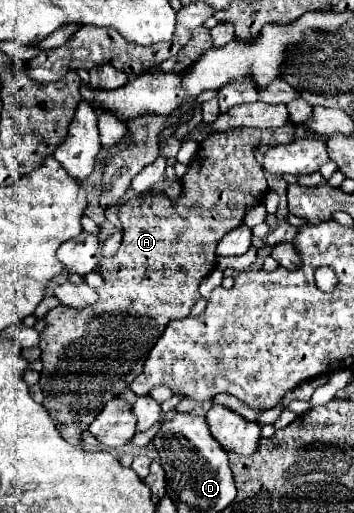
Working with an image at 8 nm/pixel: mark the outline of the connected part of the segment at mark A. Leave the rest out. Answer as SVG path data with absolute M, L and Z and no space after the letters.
M286 124L282 128L276 128L272 132L260 132L260 130L252 130L252 128L236 128L236 130L228 130L228 132L214 132L210 134L202 144L200 144L200 152L198 156L192 160L190 164L190 170L188 174L182 178L182 194L176 202L172 201L165 194L160 192L146 192L138 198L132 198L132 200L124 200L120 204L120 210L118 210L118 218L122 222L122 244L118 248L118 252L110 258L100 258L100 266L98 266L98 274L104 278L104 286L98 288L98 302L92 304L90 308L84 308L84 310L72 310L72 308L66 308L66 306L56 306L54 310L50 310L46 314L46 328L44 332L40 332L40 350L42 350L42 372L40 372L40 386L42 386L42 392L44 392L44 408L48 410L52 422L56 424L56 428L60 430L62 438L68 440L68 444L74 444L76 448L82 446L82 432L88 428L88 424L98 416L98 412L104 408L104 404L112 398L116 398L118 394L122 394L130 384L132 380L142 372L142 366L148 358L148 352L154 348L154 344L158 342L158 338L162 336L162 332L166 330L166 324L174 318L186 318L192 310L192 306L196 304L196 300L200 298L200 292L198 292L198 286L200 286L200 280L204 276L208 276L214 268L216 268L216 246L218 246L218 240L234 230L236 226L242 224L244 220L244 214L254 208L256 204L262 204L266 192L268 192L268 184L266 184L266 178L264 178L264 170L262 166L256 162L254 158L254 148L258 144L288 144L294 140L294 130L296 126L294 124Z

